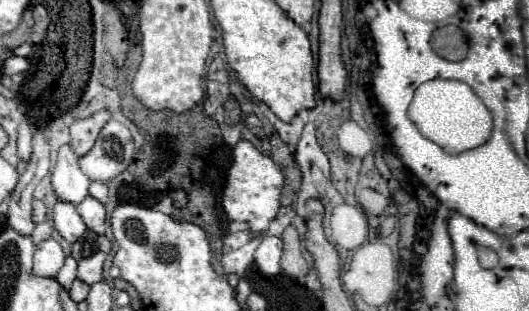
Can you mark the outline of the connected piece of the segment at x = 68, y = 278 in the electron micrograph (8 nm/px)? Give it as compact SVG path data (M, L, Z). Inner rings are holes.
M69 254L67 258L65 258L65 266L59 270L59 274L57 274L57 282L63 286L63 288L71 288L71 282L77 278L77 262L75 262L75 258Z

